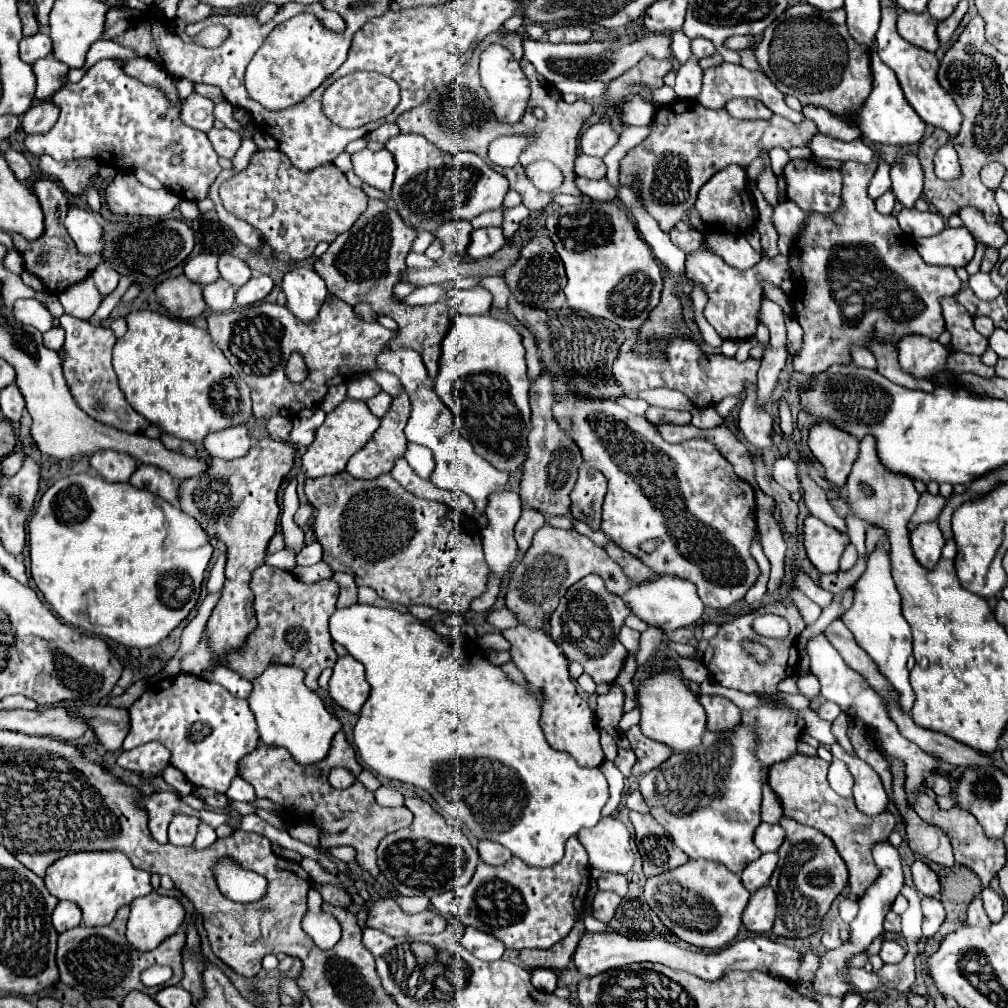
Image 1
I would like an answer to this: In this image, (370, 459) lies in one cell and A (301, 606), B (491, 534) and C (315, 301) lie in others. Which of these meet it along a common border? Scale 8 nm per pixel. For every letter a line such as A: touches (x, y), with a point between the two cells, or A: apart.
A: apart
B: apart
C: apart

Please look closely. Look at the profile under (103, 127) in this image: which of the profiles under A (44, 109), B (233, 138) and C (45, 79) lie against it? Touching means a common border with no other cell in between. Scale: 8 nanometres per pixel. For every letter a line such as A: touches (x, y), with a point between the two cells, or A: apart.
A: touches (53, 124)
B: touches (212, 145)
C: touches (57, 91)

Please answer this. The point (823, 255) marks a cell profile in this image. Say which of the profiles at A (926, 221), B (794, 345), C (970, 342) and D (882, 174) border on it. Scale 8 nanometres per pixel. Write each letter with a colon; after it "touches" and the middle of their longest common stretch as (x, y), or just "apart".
A: touches (902, 229)
B: touches (803, 334)
C: touches (940, 309)
D: touches (871, 180)

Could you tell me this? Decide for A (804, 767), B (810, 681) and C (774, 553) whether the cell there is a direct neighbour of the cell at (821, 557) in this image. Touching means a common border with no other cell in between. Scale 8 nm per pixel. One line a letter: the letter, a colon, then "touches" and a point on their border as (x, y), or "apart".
A: apart
B: apart
C: apart

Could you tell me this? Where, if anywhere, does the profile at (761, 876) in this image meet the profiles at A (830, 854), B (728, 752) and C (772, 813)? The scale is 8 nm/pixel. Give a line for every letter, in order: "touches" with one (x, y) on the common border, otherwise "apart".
A: touches (775, 868)
B: touches (749, 863)
C: apart

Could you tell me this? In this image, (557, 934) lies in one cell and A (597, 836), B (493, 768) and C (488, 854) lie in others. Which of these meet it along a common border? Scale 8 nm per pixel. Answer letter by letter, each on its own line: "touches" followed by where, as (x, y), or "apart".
A: touches (585, 850)
B: touches (547, 866)
C: touches (496, 865)

